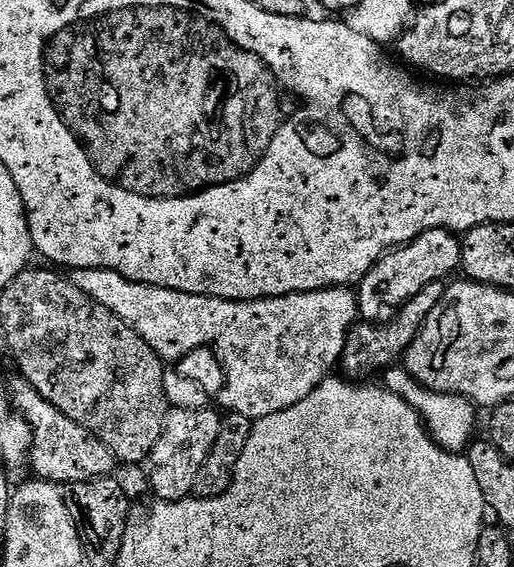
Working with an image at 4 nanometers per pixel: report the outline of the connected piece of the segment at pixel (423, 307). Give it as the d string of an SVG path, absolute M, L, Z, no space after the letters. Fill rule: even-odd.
M444 281L432 282L419 292L409 302L398 310L397 315L389 322L380 324L357 324L349 332L349 339L345 341L345 352L341 356L340 365L349 366L348 377L353 380L365 380L368 374L382 372L389 367L396 366L405 357L406 350L415 339L417 333L425 327L425 321L435 312L435 308L441 302L445 294L446 283Z

